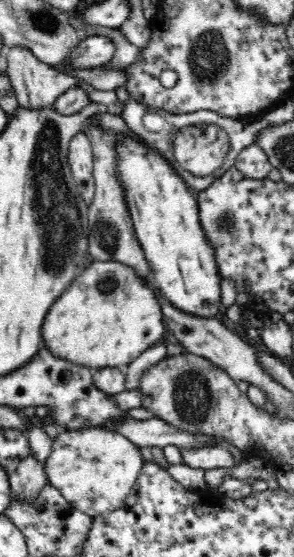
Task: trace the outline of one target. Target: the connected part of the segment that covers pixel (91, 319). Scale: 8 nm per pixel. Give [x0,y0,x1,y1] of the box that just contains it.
[41,262,165,369]

